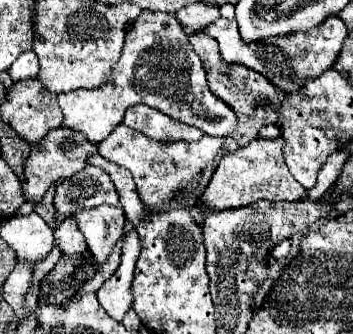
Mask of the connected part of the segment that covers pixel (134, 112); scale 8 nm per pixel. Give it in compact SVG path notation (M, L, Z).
M141 104L131 106L125 110L123 124L127 124L133 130L143 132L145 136L153 140L185 140L195 142L203 136L201 130L185 124L177 124L177 120L169 120L167 116L161 116L161 112L153 108L145 108Z

